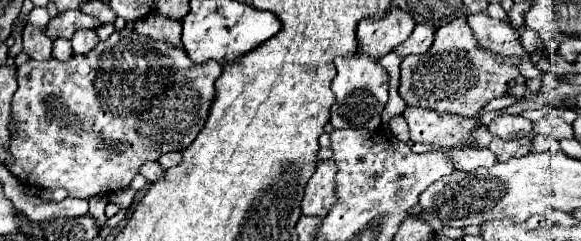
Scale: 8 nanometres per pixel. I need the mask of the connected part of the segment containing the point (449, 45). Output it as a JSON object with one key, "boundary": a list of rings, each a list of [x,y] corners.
{"boundary":[[[467,18],[453,20],[445,26],[439,26],[435,32],[435,42],[431,50],[423,56],[407,56],[401,62],[401,86],[399,94],[407,106],[421,106],[435,112],[449,112],[473,118],[477,116],[493,98],[501,98],[507,92],[507,84],[519,76],[519,60],[515,56],[497,56],[489,50],[481,50],[475,40],[471,28],[467,26]]]}

